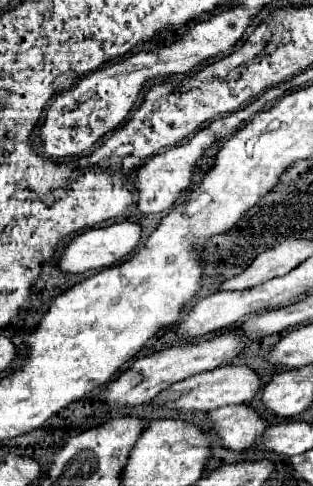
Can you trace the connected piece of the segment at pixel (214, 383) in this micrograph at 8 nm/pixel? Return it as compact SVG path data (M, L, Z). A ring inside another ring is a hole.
M223 365L207 373L199 373L195 377L189 377L185 381L179 381L171 385L169 389L161 391L153 403L167 405L171 409L181 409L181 411L213 411L223 405L235 405L235 403L249 403L263 387L261 375L249 367L249 365Z

